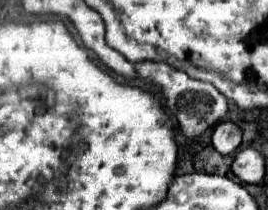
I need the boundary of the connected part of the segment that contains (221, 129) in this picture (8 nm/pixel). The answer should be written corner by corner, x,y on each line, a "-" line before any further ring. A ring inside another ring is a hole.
221,121
213,129
211,143
221,155
233,155
241,145
241,129
233,121

